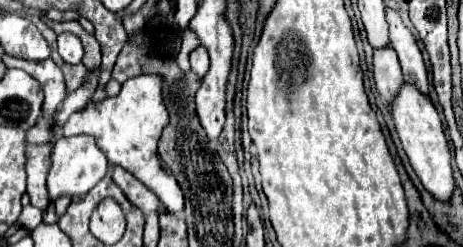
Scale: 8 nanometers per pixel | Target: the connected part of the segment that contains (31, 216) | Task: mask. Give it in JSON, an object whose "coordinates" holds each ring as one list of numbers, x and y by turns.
{"coordinates":[[26,205,26,207,22,209,22,213,20,213,20,219,16,221,18,227,28,229,28,231,32,231,34,227,38,227,40,223,42,223,42,211,36,209,34,205]]}

